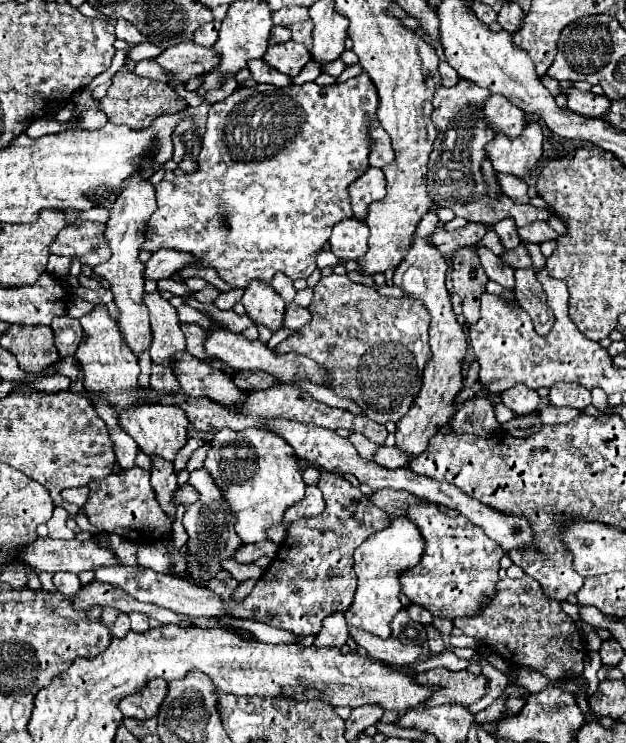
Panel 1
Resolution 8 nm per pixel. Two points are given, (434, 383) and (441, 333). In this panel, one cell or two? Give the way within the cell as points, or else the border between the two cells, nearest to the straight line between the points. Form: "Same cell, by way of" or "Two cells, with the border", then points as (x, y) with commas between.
Same cell, by way of (441, 358)

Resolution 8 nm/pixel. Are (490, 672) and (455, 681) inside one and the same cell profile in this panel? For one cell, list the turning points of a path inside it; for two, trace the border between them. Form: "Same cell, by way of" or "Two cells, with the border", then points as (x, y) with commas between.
Two cells, with the border (467, 707), (479, 702), (488, 690), (487, 686), (490, 681), (482, 674)

